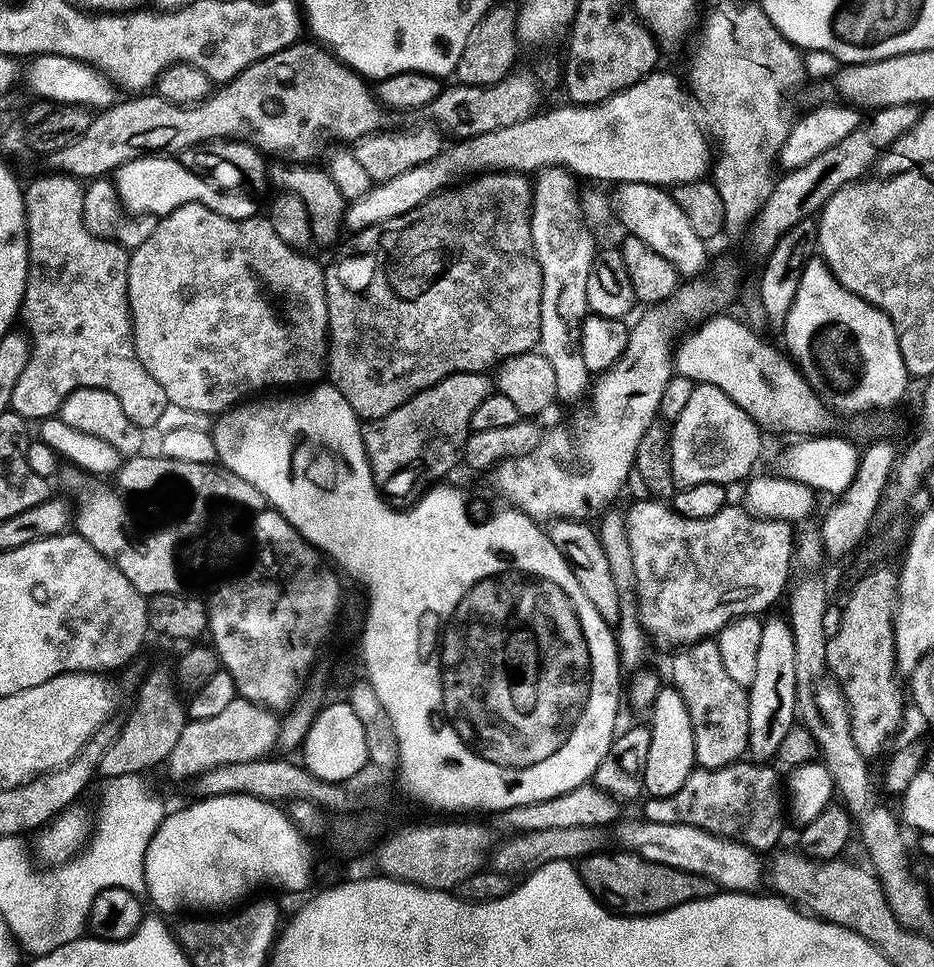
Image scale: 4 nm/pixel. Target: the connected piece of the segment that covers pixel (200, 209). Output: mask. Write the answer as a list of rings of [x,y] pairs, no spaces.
[[[187,204],[178,206],[178,210],[157,219],[154,234],[150,234],[150,238],[146,238],[142,246],[131,249],[128,257],[128,309],[132,312],[132,337],[138,362],[142,362],[142,366],[146,366],[146,371],[150,373],[150,378],[154,378],[158,386],[162,386],[169,404],[182,406],[182,410],[223,414],[229,408],[237,407],[245,398],[251,397],[248,396],[251,392],[260,392],[263,388],[284,388],[287,384],[308,386],[325,375],[328,311],[324,268],[318,261],[304,255],[308,254],[301,249],[286,246],[286,242],[278,238],[274,226],[270,226],[267,218],[260,214],[245,220],[231,220],[222,218],[222,214],[214,214],[214,210],[201,204]]]

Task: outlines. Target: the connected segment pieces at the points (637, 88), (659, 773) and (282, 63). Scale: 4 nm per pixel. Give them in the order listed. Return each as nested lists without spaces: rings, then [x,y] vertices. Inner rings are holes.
[[[654,70],[634,82],[634,86],[597,104],[568,102],[565,108],[541,111],[527,120],[519,120],[514,126],[457,139],[453,148],[445,147],[430,162],[422,162],[422,166],[398,174],[398,178],[379,181],[368,193],[351,201],[344,214],[347,231],[349,228],[349,233],[355,234],[390,218],[398,218],[453,182],[481,172],[507,170],[526,174],[549,166],[563,166],[577,177],[609,180],[612,186],[675,186],[705,179],[710,172],[709,137],[696,129],[693,105],[681,77],[679,80],[660,71]]]
[[[671,686],[661,687],[654,698],[651,707],[650,720],[650,752],[646,759],[643,791],[649,797],[670,796],[683,785],[687,776],[697,767],[696,755],[694,754],[694,730],[690,726],[690,714],[686,710],[686,702],[682,702],[682,694],[678,694]]]
[[[297,42],[291,44],[289,48],[278,50],[278,54],[270,54],[266,58],[262,58],[258,62],[254,62],[246,70],[242,70],[242,74],[238,74],[234,79],[228,81],[227,84],[219,85],[213,91],[212,95],[205,96],[204,99],[199,100],[197,104],[175,104],[169,100],[163,100],[155,94],[132,94],[123,100],[117,99],[107,108],[97,111],[93,115],[90,127],[87,128],[86,134],[82,134],[78,138],[74,138],[74,142],[70,142],[70,146],[62,146],[62,150],[51,153],[47,157],[48,168],[63,172],[65,176],[74,176],[77,178],[104,178],[109,174],[115,173],[116,169],[121,164],[130,162],[139,156],[151,156],[153,154],[178,154],[184,148],[194,148],[198,144],[207,144],[209,140],[247,140],[248,143],[253,144],[259,152],[264,153],[268,158],[279,158],[284,162],[312,162],[316,155],[324,148],[324,143],[327,140],[349,140],[355,142],[363,140],[365,136],[372,135],[373,132],[378,132],[389,127],[388,116],[390,117],[389,109],[385,108],[376,98],[375,91],[370,87],[369,81],[365,77],[360,76],[352,68],[347,68],[344,63],[337,56],[332,55],[327,48],[315,43]]]

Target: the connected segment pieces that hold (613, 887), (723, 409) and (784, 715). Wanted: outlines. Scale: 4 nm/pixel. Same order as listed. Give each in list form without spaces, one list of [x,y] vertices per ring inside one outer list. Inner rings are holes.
[[[613,850],[609,856],[593,854],[585,856],[579,861],[580,877],[582,882],[592,891],[595,900],[600,901],[605,908],[625,916],[657,916],[660,912],[668,912],[683,904],[689,904],[695,900],[705,900],[713,895],[714,884],[704,876],[686,873],[670,866],[655,864],[653,861],[644,860],[632,851]]]
[[[696,384],[694,394],[682,414],[671,425],[673,482],[677,489],[698,486],[698,482],[714,482],[733,486],[753,475],[752,467],[760,456],[762,429],[756,425],[718,386]]]
[[[783,615],[772,616],[769,620],[767,617],[761,630],[754,680],[746,688],[750,706],[747,755],[753,761],[771,761],[779,753],[782,738],[786,738],[786,734],[790,734],[790,730],[797,723],[794,650],[794,634],[789,621]]]

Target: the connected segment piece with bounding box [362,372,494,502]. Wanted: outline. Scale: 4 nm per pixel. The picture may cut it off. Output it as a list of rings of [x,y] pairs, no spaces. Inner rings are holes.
[[[459,372],[458,374],[450,374],[446,378],[442,378],[442,382],[430,386],[426,390],[414,394],[414,398],[402,402],[402,406],[398,406],[398,410],[390,410],[390,414],[386,414],[382,418],[367,421],[362,428],[364,433],[364,449],[368,455],[368,465],[372,471],[372,480],[376,484],[376,487],[380,489],[381,493],[383,493],[389,501],[397,502],[396,500],[404,500],[400,502],[408,502],[413,498],[419,497],[421,493],[433,487],[437,482],[443,481],[445,477],[447,477],[444,475],[446,475],[456,463],[458,465],[461,463],[464,454],[464,443],[468,440],[468,433],[472,426],[472,419],[474,418],[474,410],[478,410],[478,405],[481,404],[481,402],[486,402],[486,398],[491,396],[493,391],[494,380],[491,375],[483,372]]]

